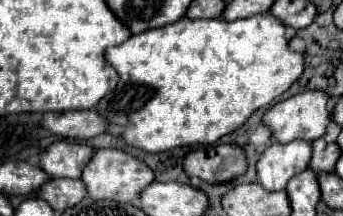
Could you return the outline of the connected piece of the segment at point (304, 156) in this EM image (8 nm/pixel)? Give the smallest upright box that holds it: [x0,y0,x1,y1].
[256,139,312,191]

